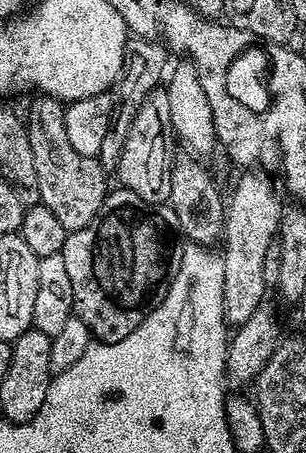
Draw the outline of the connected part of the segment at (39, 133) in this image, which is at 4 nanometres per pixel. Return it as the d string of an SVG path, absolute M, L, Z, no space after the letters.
M45 95L35 96L35 101L31 103L30 110L24 113L24 120L26 122L26 130L28 131L28 143L32 143L32 159L36 159L36 179L40 187L40 195L42 196L41 204L48 207L48 211L52 211L52 215L56 215L56 219L60 219L60 223L64 223L64 227L68 231L75 229L83 229L88 227L98 217L100 207L104 203L108 186L106 186L106 177L108 177L107 170L103 169L101 161L97 157L89 157L88 155L80 155L80 151L75 151L72 147L72 142L68 139L68 131L64 131L64 115L66 110L63 102L57 101L55 97L47 97Z

